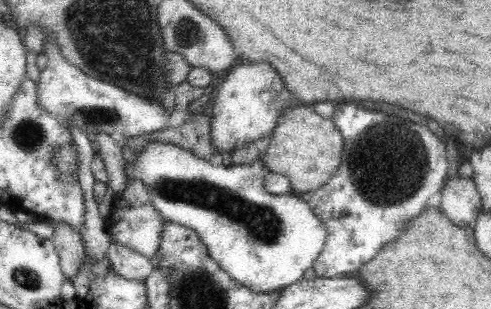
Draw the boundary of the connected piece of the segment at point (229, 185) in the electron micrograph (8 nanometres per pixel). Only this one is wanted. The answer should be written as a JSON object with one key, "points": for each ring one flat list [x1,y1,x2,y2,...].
{"points":[[272,132,258,144,258,159,250,164,216,166,208,159,195,156,190,150,174,143,149,142,142,151,129,155,130,165,135,168,136,178,147,189,148,199,165,221,183,225,195,231,206,245,210,257,234,281,256,293,268,293,284,289,302,279,305,271,313,267,325,245,325,225,314,215,312,208,293,192,274,195,264,187,265,177,270,173,263,162]]}

